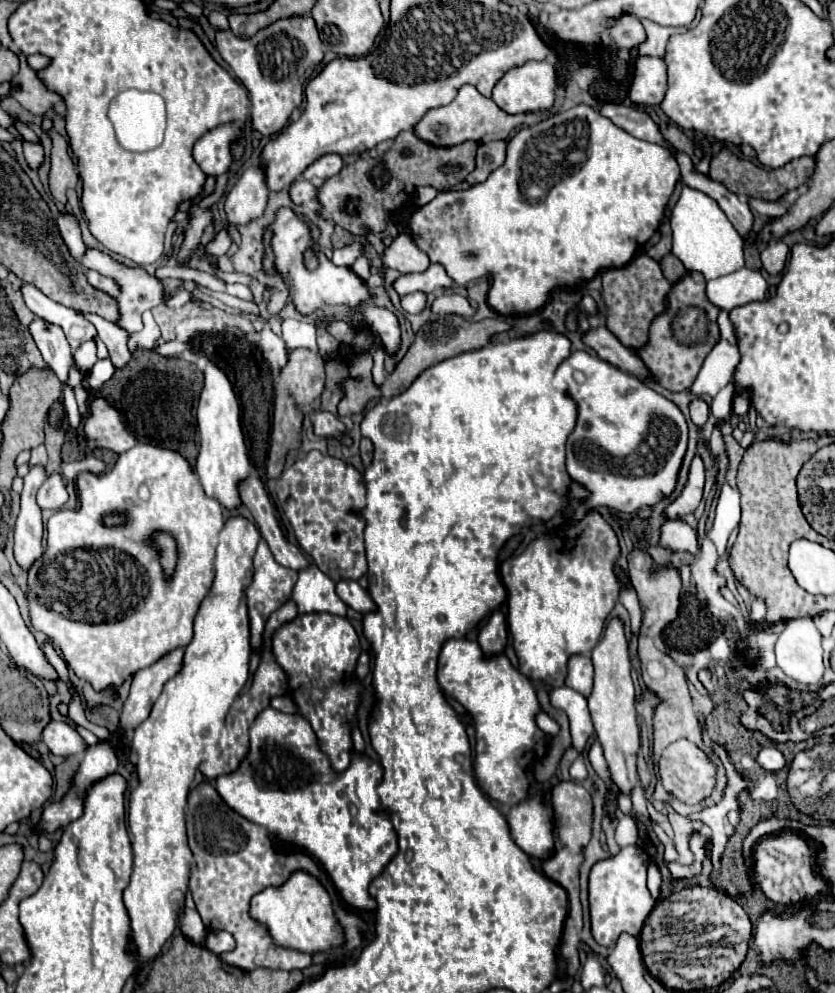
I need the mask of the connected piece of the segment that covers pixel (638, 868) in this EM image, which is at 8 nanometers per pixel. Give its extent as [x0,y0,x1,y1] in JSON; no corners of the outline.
[589,847,655,947]

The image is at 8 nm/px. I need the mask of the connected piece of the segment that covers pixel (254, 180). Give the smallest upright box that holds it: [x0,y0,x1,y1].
[225,165,269,225]

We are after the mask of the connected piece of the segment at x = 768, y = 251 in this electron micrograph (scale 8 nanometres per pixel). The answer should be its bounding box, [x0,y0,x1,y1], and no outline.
[761,243,789,275]

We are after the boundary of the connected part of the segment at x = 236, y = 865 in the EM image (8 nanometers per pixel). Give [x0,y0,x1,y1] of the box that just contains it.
[187,781,319,971]

